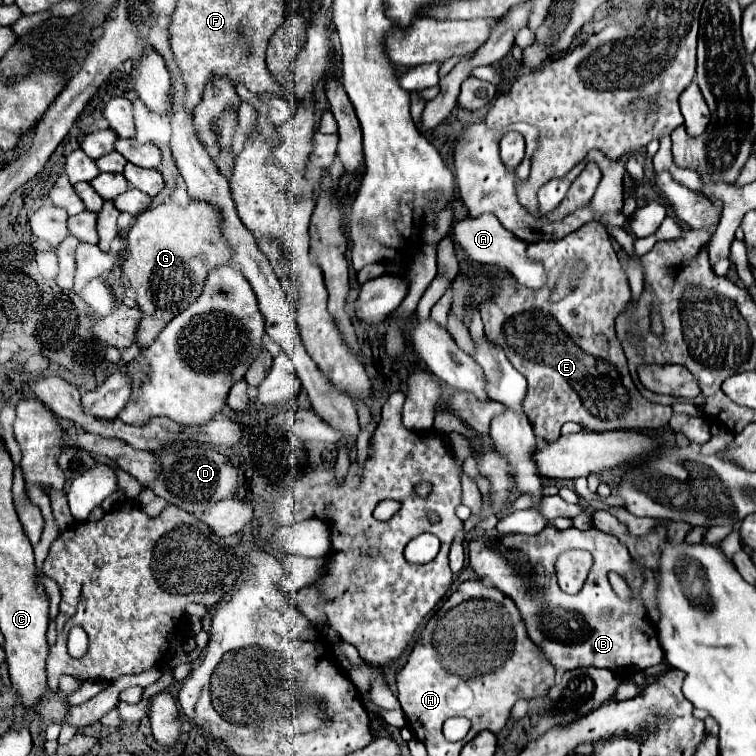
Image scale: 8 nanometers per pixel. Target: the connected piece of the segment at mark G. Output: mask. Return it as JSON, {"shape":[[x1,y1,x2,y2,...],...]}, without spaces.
{"shape":[[191,201,187,207,161,203,137,215,135,225,125,237,121,269,131,283,131,289,137,293,137,305,143,313,135,333,135,345,139,345,139,349,149,347,169,319,173,319,183,305,189,307,189,303,201,295,205,275,213,267,231,259,219,229,219,213,201,201]]}

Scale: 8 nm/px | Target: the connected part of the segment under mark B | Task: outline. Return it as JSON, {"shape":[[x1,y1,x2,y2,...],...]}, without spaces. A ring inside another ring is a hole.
{"shape":[[547,527,543,529,539,535,523,535,523,545,521,545,521,535,513,533,513,535,505,535,505,539,501,537,489,537,481,535,481,537,473,537,467,545,469,549,469,565,475,571,477,577,491,581,491,585,495,589,499,589,501,593,505,593,509,599,513,599,513,603,517,605,529,639,533,639,533,643,539,647,539,651,545,655,545,659,559,669,577,669,577,667,605,667,609,671,623,671,623,679,627,679,629,675,649,669,653,665,659,665,663,661,663,651,661,645,657,641,657,631,651,625,651,621,647,619,647,613,643,609,643,603,639,599,639,571,633,567,631,555,627,551,627,547,613,535,603,533,595,527,587,529,587,531,579,531,575,527,559,531,555,527],[567,549,587,549,593,555,593,567,589,571,589,577,585,581,585,585,581,587,581,591,577,595,567,595,559,589,557,579,555,579,555,559,561,551],[615,571,621,577,625,577,627,583,631,583,631,591,635,591,635,595,625,601,621,597,617,597,617,593,613,591,613,587,609,585,607,573]]}

